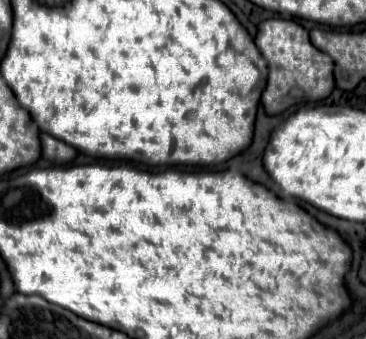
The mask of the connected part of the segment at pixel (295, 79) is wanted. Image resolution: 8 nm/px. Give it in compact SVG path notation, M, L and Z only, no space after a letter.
M270 18L258 24L258 34L254 38L260 54L268 62L268 82L262 92L262 106L268 114L280 114L292 104L298 102L310 102L310 100L322 100L326 98L334 88L332 78L332 60L328 54L316 50L310 44L308 32L296 24L294 20L284 18Z

